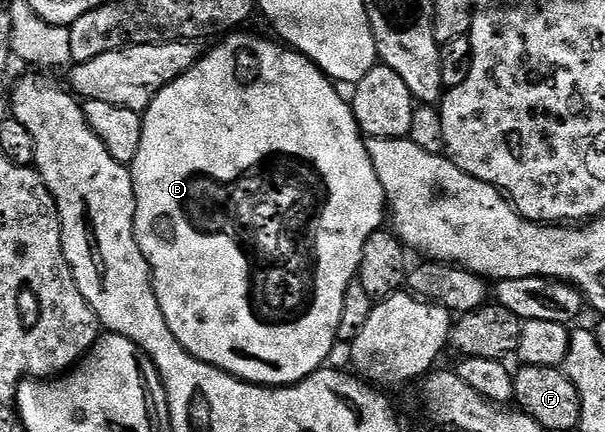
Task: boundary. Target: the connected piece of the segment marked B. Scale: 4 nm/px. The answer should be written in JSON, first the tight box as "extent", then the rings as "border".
{"extent":[131,30,387,386],"border":[[[237,30],[232,34],[226,35],[222,44],[217,44],[209,53],[202,55],[175,82],[163,86],[159,94],[150,102],[149,107],[143,113],[143,134],[139,138],[139,154],[135,154],[131,165],[133,174],[133,193],[135,194],[135,218],[133,219],[133,229],[135,238],[139,242],[139,250],[143,258],[149,264],[149,271],[153,278],[153,289],[157,295],[159,306],[163,310],[163,318],[175,334],[175,338],[186,348],[195,358],[207,362],[211,366],[221,368],[225,372],[230,372],[233,376],[238,376],[240,380],[246,380],[248,384],[264,384],[266,386],[284,386],[287,384],[298,384],[300,380],[306,380],[313,372],[326,363],[325,360],[333,352],[333,343],[338,343],[339,322],[343,314],[343,294],[347,294],[347,286],[358,275],[361,267],[361,255],[363,246],[371,234],[382,231],[384,222],[387,220],[387,205],[385,202],[385,191],[379,182],[379,174],[375,174],[375,166],[369,157],[368,143],[363,139],[361,128],[355,122],[353,109],[350,101],[340,96],[338,85],[330,80],[313,61],[308,60],[304,54],[295,49],[278,42],[276,39],[268,40],[265,36],[252,36],[246,30]]]}

